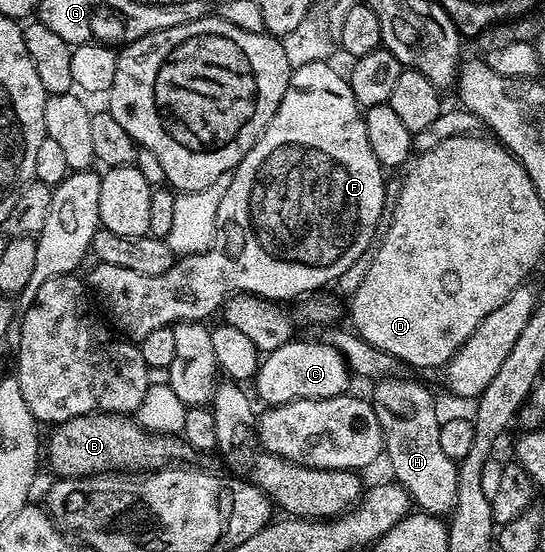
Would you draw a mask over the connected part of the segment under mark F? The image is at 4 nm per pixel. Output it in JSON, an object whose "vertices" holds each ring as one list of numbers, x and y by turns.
{"vertices":[[325,61,302,65,293,70,286,93,282,97,274,117,266,125,266,129,258,137,258,141,250,149,250,153,246,153,246,157,242,157,242,161,236,166,235,171,231,172,230,189,226,189,226,194,224,194,222,201,218,204,218,221,216,222,216,241,214,247,217,253,219,251,222,255,216,255,217,253,181,255,175,260,173,266,164,275,160,276,146,276,138,273,137,270,101,262,97,262,95,264,96,268,89,275,86,275,87,286,94,292,99,306,106,312,107,318,111,320,115,330,121,336,127,337,132,341,139,341,146,338,154,329,172,327,177,323,208,321,208,318,215,311,217,314,223,308,226,296,233,289,239,289,246,295,257,295,263,299,273,301,285,301,284,299,296,301,301,297,308,297,313,293,323,292,327,288,324,287,327,283,335,284,342,277,342,273,346,273,346,269,350,269,350,265,354,265,354,261,358,261,358,257,366,254,369,250,367,247,370,246,369,248,371,248,373,246,374,240,381,230,382,220,386,215,386,171,385,168,381,167,378,157,374,157,374,153,370,149,370,140,366,137,364,111,358,105,358,101,350,89,347,78,343,74,339,75,331,67,332,65,331,62]]}

